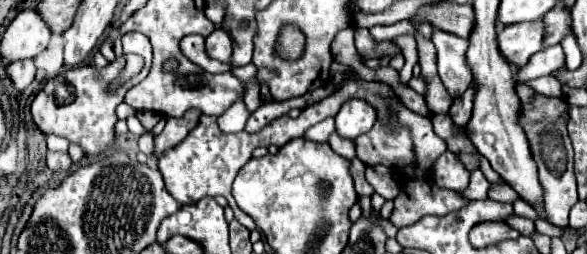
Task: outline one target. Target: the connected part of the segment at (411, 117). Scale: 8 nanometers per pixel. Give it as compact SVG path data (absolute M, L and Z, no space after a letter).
M402 105L398 107L398 123L406 123L406 127L410 127L414 151L418 151L418 163L422 163L422 167L432 167L432 163L446 151L446 143L432 131L430 119Z

